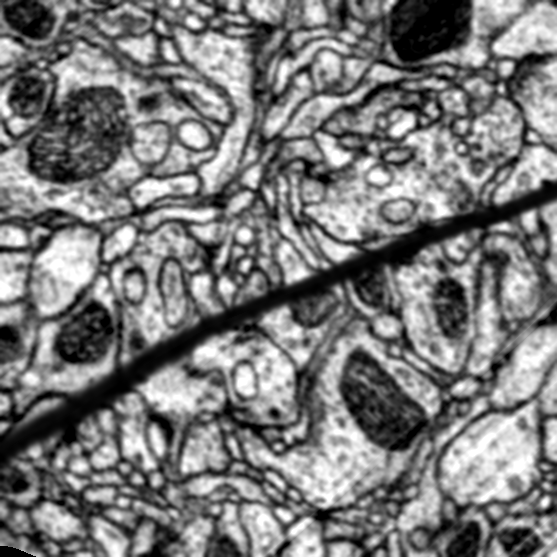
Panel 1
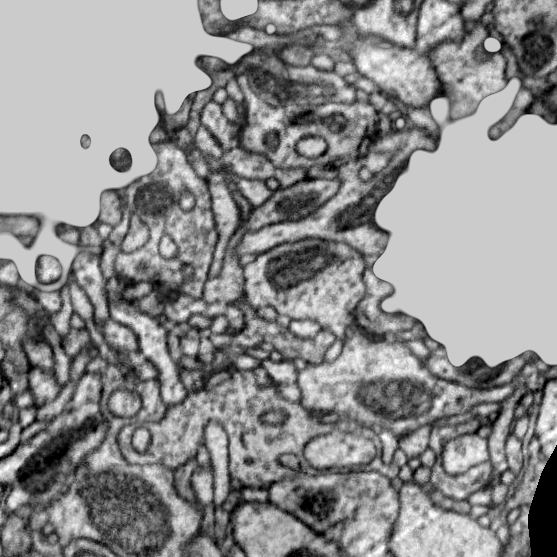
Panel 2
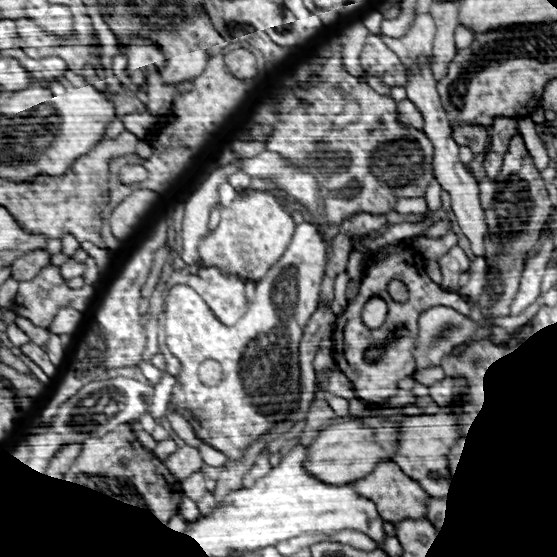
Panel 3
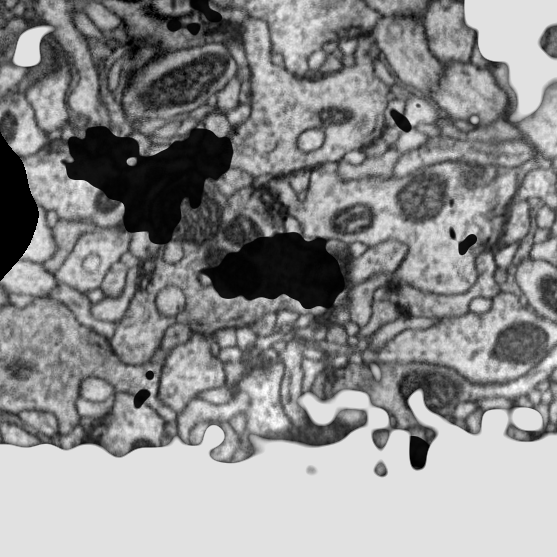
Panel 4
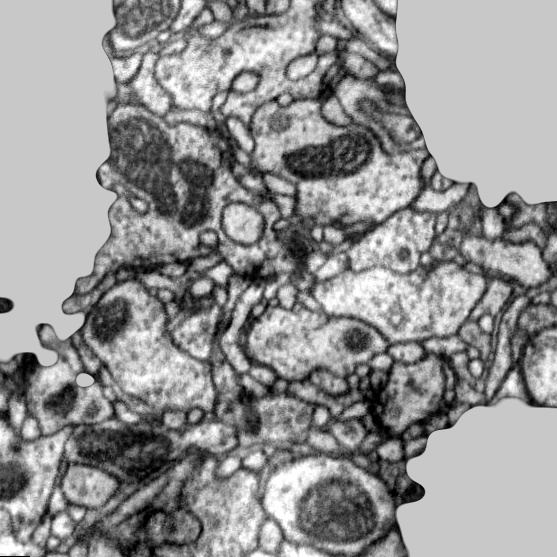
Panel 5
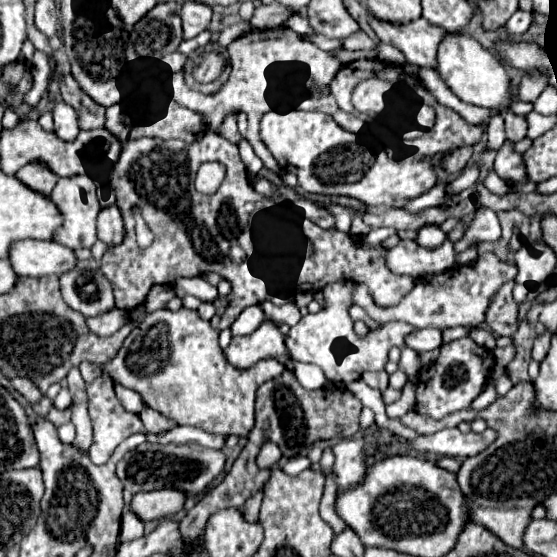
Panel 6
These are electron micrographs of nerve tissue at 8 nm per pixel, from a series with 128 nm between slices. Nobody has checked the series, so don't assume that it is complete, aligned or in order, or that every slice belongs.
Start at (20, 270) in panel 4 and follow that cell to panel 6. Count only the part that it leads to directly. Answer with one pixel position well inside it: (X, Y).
(29, 259)

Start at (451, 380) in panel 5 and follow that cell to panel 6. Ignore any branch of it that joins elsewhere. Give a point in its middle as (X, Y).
(457, 379)

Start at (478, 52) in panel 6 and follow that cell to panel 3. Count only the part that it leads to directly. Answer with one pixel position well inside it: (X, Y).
(340, 452)

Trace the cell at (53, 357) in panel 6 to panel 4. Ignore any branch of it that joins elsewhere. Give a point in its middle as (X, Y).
(35, 357)

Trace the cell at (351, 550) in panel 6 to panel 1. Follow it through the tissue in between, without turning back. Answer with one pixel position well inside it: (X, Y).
(10, 236)

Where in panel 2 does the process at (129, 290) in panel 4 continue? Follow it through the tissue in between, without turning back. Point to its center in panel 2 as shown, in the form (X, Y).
(50, 299)

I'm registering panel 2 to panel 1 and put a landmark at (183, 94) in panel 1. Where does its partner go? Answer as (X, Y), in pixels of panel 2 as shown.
(79, 413)

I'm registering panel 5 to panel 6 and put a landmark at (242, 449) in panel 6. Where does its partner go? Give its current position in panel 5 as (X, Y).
(192, 433)

